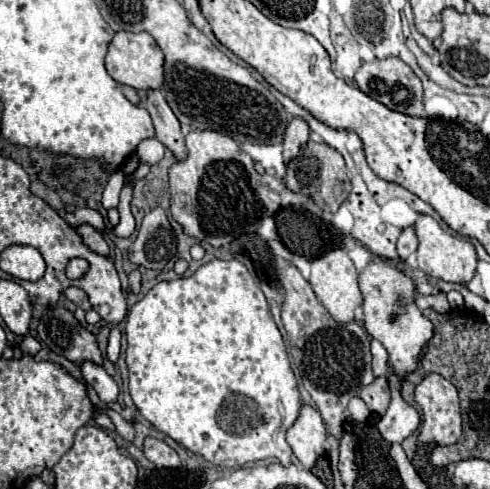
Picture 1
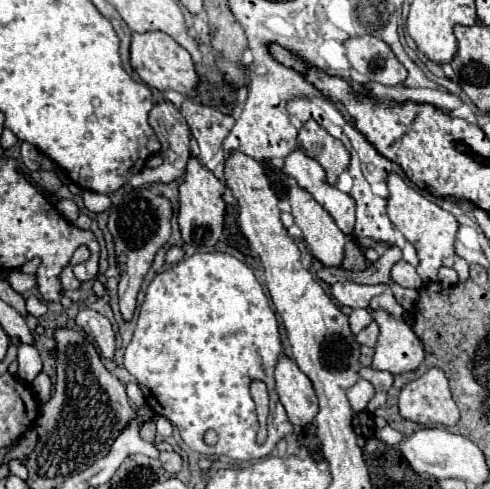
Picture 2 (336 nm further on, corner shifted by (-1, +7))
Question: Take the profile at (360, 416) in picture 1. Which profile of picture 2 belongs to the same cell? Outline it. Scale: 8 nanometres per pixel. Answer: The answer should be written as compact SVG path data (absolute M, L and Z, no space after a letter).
M359 379L353 387L349 387L347 389L347 399L349 399L349 403L351 403L351 409L353 409L353 413L361 413L361 411L365 411L365 407L367 407L367 403L369 403L369 399L373 397L373 385L369 383L369 381L365 381L365 379Z

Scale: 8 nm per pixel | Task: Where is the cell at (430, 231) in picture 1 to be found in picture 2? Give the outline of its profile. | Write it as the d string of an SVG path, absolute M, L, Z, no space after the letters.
M397 173L387 175L387 187L389 187L389 197L387 197L387 215L395 229L399 229L409 243L415 245L417 255L419 255L419 267L417 273L423 279L425 285L437 281L437 269L439 267L453 267L453 257L455 257L455 237L457 237L457 219L453 213L441 209L437 203L429 201L423 197L417 189L409 187Z

